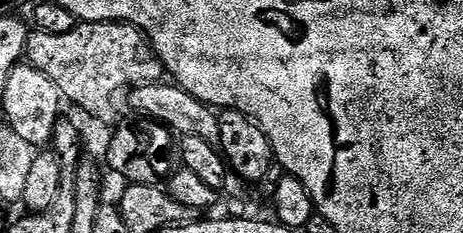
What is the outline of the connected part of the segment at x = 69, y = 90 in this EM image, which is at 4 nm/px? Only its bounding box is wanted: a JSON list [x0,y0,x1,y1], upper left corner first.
[24,22,162,124]

